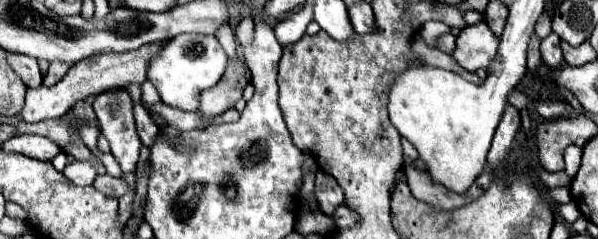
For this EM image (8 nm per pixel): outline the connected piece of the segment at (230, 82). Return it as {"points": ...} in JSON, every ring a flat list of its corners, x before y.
{"points":[[237,54,235,60,229,60,223,80,219,80,219,84,215,84,213,88,207,88,205,92,201,92,199,112,205,118,223,114,225,110,233,108,235,102,243,96,245,86,247,86,245,64,241,60,241,54]]}

